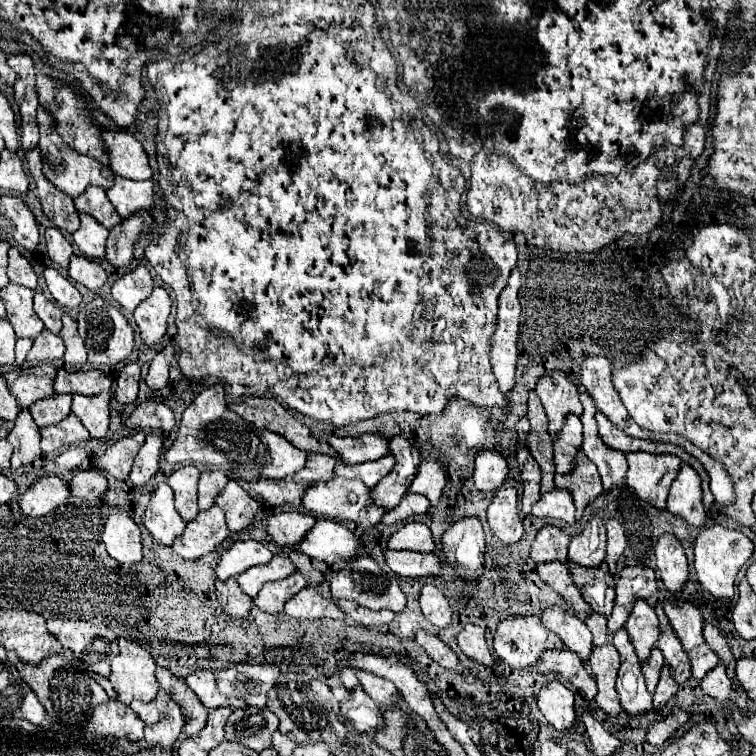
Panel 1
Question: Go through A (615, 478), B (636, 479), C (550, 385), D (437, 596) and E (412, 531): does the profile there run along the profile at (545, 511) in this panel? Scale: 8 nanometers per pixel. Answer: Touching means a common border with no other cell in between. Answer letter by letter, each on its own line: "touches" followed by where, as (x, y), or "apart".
A: apart
B: apart
C: apart
D: apart
E: apart

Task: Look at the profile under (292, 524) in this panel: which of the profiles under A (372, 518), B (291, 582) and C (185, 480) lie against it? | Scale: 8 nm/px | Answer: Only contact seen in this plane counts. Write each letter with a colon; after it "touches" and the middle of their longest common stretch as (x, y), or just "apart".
A: touches (311, 514)
B: apart
C: apart

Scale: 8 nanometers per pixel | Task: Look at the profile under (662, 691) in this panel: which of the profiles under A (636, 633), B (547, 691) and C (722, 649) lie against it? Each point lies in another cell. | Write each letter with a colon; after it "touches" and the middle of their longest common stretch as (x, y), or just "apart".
A: apart
B: apart
C: apart

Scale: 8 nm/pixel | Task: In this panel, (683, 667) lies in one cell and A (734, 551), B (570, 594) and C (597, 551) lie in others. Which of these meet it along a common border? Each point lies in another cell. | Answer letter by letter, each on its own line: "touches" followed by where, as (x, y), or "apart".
A: apart
B: apart
C: apart

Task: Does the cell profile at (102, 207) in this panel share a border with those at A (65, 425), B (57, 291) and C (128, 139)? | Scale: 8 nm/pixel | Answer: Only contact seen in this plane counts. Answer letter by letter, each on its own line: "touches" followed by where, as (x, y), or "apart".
A: apart
B: apart
C: apart

